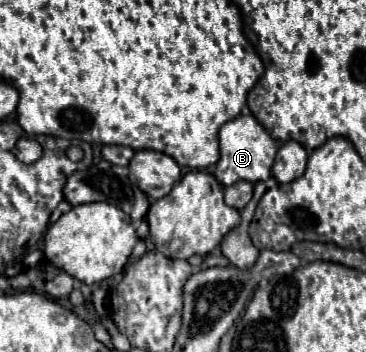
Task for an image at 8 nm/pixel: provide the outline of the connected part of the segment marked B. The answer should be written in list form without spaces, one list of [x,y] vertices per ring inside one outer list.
[[[241,114],[235,120],[223,124],[219,130],[219,142],[221,142],[221,158],[215,166],[215,178],[223,186],[231,186],[239,180],[255,184],[271,176],[271,166],[277,154],[277,142],[265,132],[265,128],[251,114]]]

